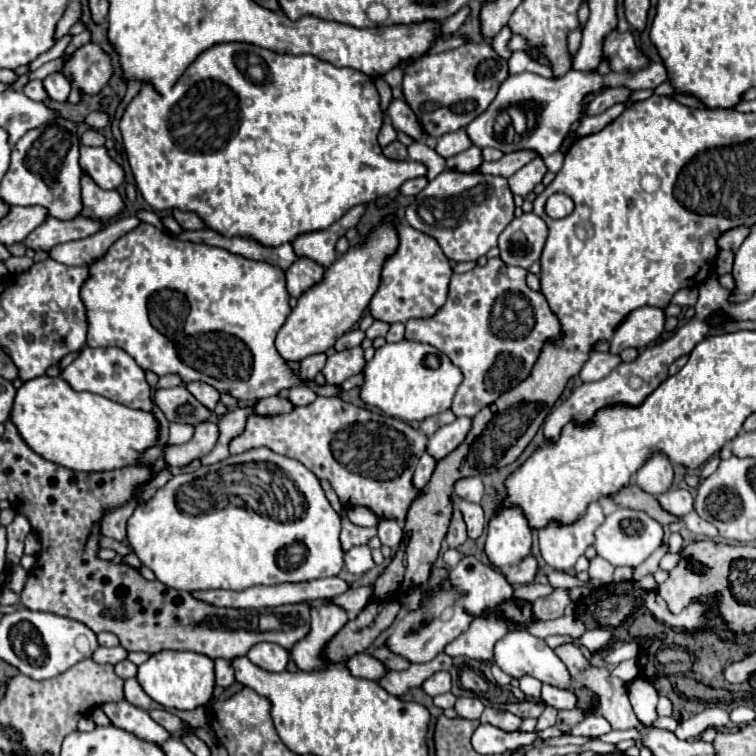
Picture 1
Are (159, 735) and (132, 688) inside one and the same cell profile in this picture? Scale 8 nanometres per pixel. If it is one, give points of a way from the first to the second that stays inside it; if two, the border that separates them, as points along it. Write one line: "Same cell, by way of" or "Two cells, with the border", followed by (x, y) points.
Two cells, with the border (125, 700), (127, 700), (131, 705), (135, 705), (135, 707), (145, 709), (145, 711), (149, 712)

